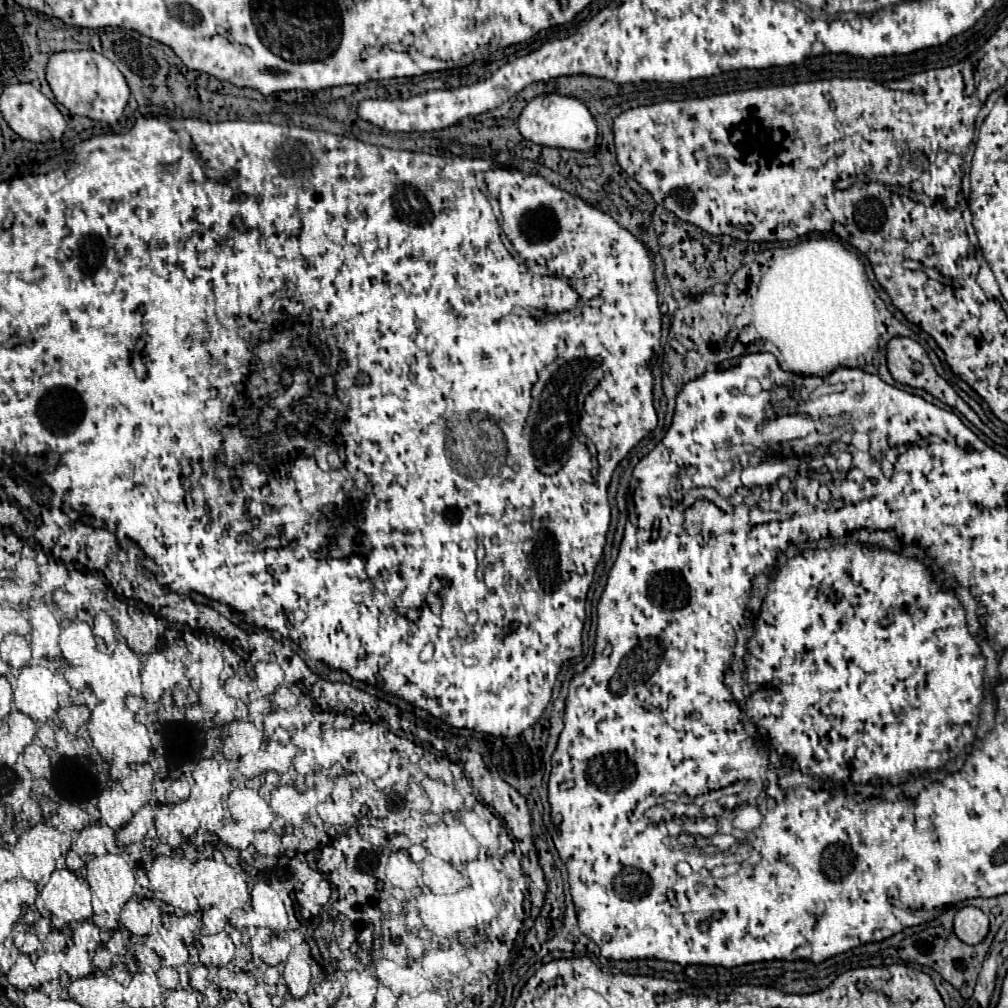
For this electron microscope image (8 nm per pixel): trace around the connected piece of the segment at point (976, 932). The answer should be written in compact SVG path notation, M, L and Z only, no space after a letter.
M966 906L956 912L954 932L966 944L978 944L988 934L988 916L974 906Z

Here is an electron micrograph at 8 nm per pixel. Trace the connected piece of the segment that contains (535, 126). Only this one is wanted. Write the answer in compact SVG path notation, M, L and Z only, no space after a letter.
M544 94L532 98L518 118L518 130L526 140L550 148L590 150L596 144L596 120L588 106L574 96Z

